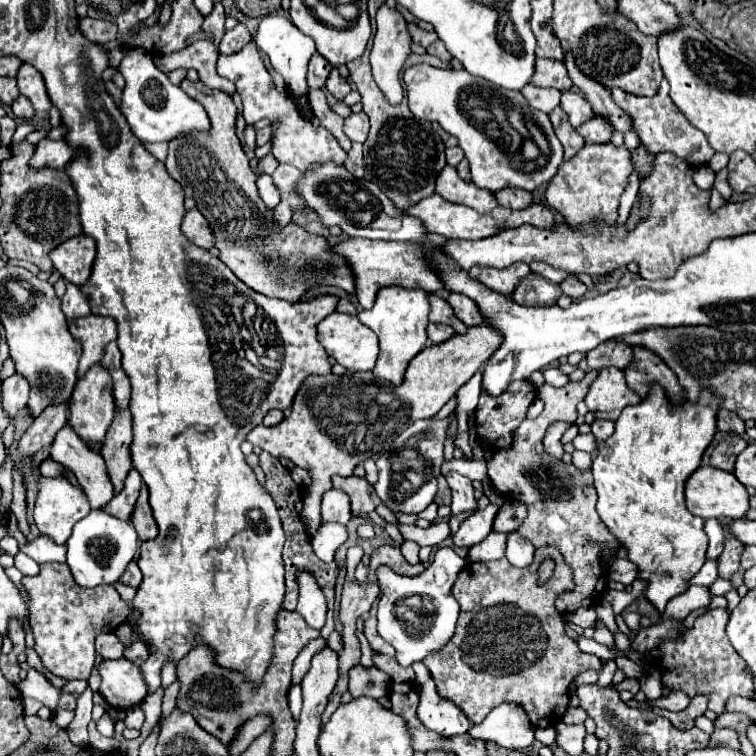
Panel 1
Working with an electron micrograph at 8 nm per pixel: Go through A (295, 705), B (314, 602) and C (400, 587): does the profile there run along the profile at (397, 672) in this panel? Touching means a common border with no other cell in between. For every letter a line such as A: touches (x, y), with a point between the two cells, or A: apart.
A: apart
B: apart
C: touches (402, 665)

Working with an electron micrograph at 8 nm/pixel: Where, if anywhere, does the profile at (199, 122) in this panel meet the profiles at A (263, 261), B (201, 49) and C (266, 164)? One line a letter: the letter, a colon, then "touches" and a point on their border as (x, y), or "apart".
A: touches (205, 111)
B: touches (158, 67)
C: apart

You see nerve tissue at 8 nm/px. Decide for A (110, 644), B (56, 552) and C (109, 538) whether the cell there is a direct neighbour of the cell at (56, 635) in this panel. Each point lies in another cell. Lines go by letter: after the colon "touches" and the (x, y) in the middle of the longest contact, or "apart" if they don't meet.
A: touches (98, 635)
B: touches (53, 561)
C: touches (80, 585)

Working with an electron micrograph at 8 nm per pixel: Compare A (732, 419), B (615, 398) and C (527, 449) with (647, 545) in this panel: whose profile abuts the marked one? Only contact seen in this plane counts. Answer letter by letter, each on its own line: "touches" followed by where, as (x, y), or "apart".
A: touches (716, 419)
B: touches (625, 407)
C: touches (599, 514)

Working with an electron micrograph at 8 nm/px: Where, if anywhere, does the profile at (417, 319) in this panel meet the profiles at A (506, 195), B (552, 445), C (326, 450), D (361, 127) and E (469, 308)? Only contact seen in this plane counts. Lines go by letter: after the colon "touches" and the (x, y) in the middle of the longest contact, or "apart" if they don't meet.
A: apart
B: apart
C: touches (404, 373)
D: apart
E: apart

